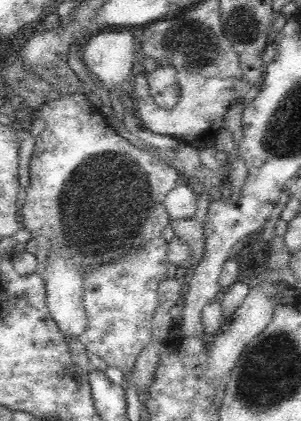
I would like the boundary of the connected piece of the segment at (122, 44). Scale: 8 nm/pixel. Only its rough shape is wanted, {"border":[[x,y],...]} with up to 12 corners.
{"border":[[130,31],[86,38],[81,55],[108,91],[130,78],[138,48]]}

